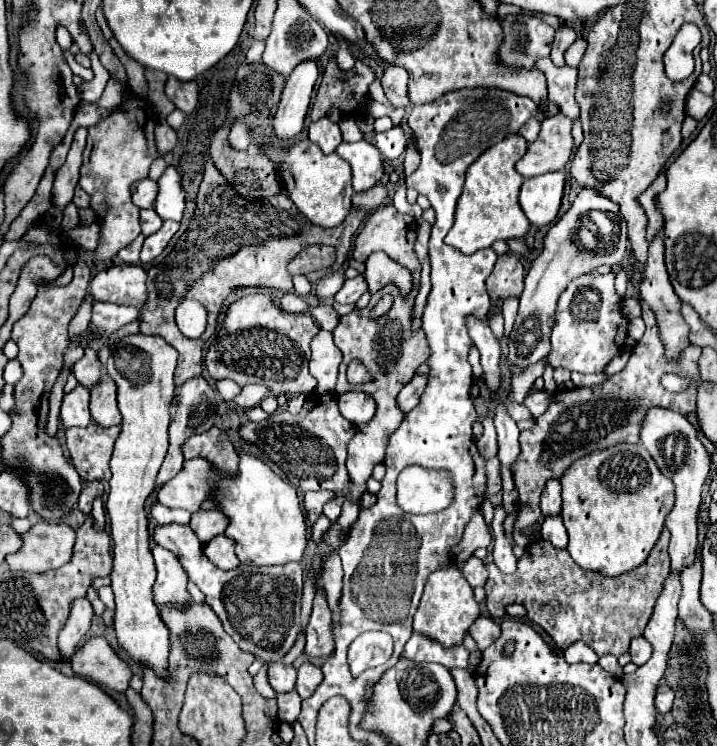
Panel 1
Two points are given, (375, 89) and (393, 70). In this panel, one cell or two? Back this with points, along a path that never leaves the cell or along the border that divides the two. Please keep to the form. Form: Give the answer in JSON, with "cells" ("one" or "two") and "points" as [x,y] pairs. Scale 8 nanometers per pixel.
{"cells":"two","points":[[380,79],[388,101],[396,108]]}

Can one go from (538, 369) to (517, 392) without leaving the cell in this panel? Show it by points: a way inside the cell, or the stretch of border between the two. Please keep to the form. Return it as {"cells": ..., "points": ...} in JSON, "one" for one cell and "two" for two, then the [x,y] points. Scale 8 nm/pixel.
{"cells":"one","points":[[527,378]]}

